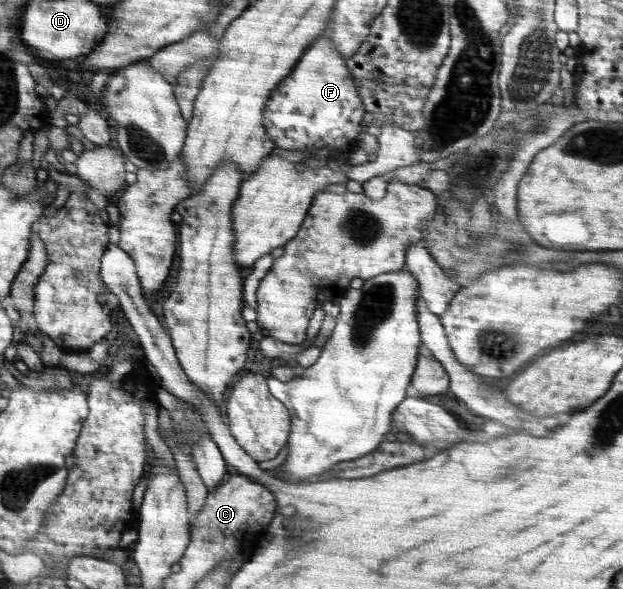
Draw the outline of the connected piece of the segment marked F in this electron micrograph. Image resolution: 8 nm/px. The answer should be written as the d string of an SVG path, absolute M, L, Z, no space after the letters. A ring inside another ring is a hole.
M322 33L310 45L310 51L306 51L306 59L297 64L298 71L290 75L290 79L286 79L282 87L274 89L274 99L270 99L270 111L265 111L266 127L270 127L270 135L274 135L273 142L284 150L319 151L327 148L331 159L348 162L350 153L358 147L362 131L360 123L366 111L348 64L326 33Z

